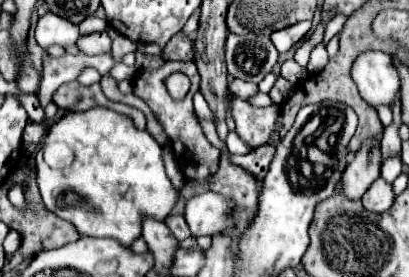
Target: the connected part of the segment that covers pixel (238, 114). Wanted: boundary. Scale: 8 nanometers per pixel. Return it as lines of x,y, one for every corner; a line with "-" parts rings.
240,97
230,99
232,117
236,121
236,133
250,143
252,147
260,147
268,143
268,137
274,129
274,123
280,115
278,107
256,107

